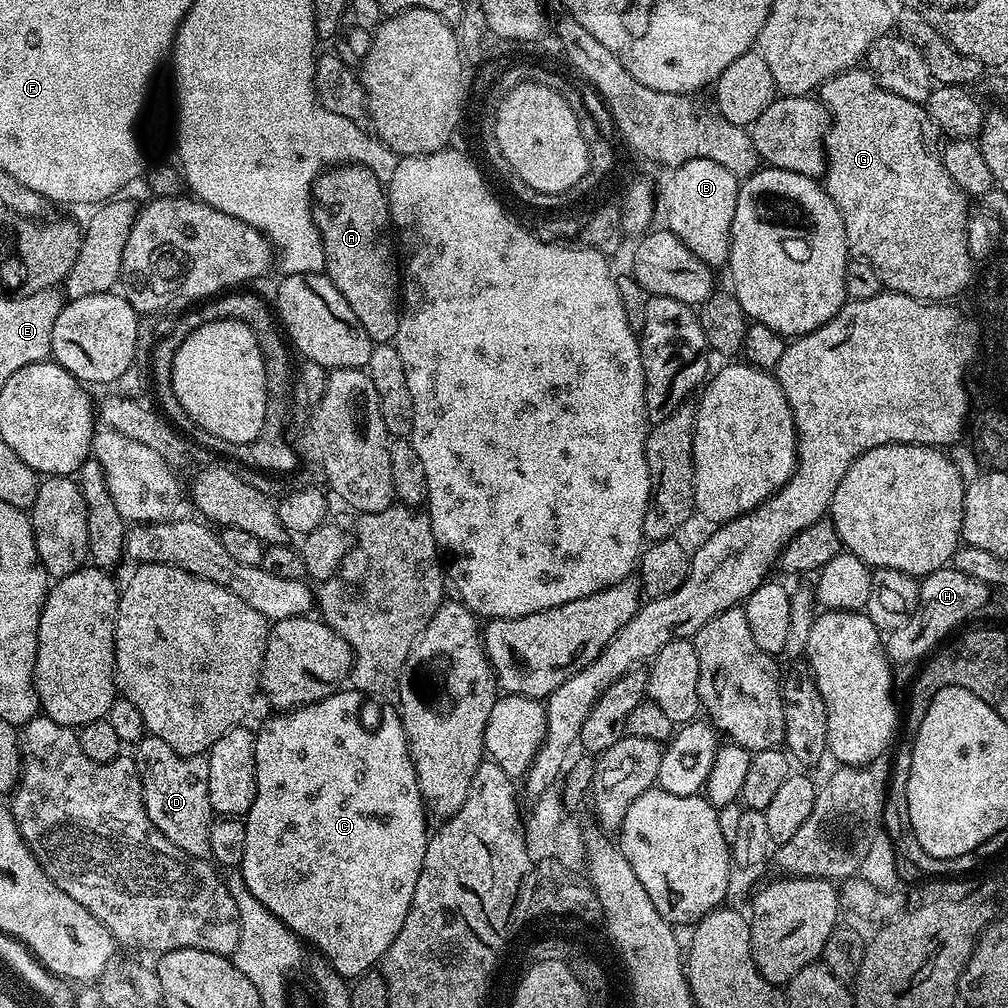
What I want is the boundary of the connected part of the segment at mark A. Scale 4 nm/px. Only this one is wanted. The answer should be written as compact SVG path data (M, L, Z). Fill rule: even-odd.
M341 164L320 173L312 184L312 220L320 231L320 241L324 247L324 272L332 285L340 291L342 298L350 302L354 318L366 330L373 345L395 341L400 308L398 307L398 260L392 257L394 240L384 236L390 232L388 197L386 188L368 168L361 164Z

